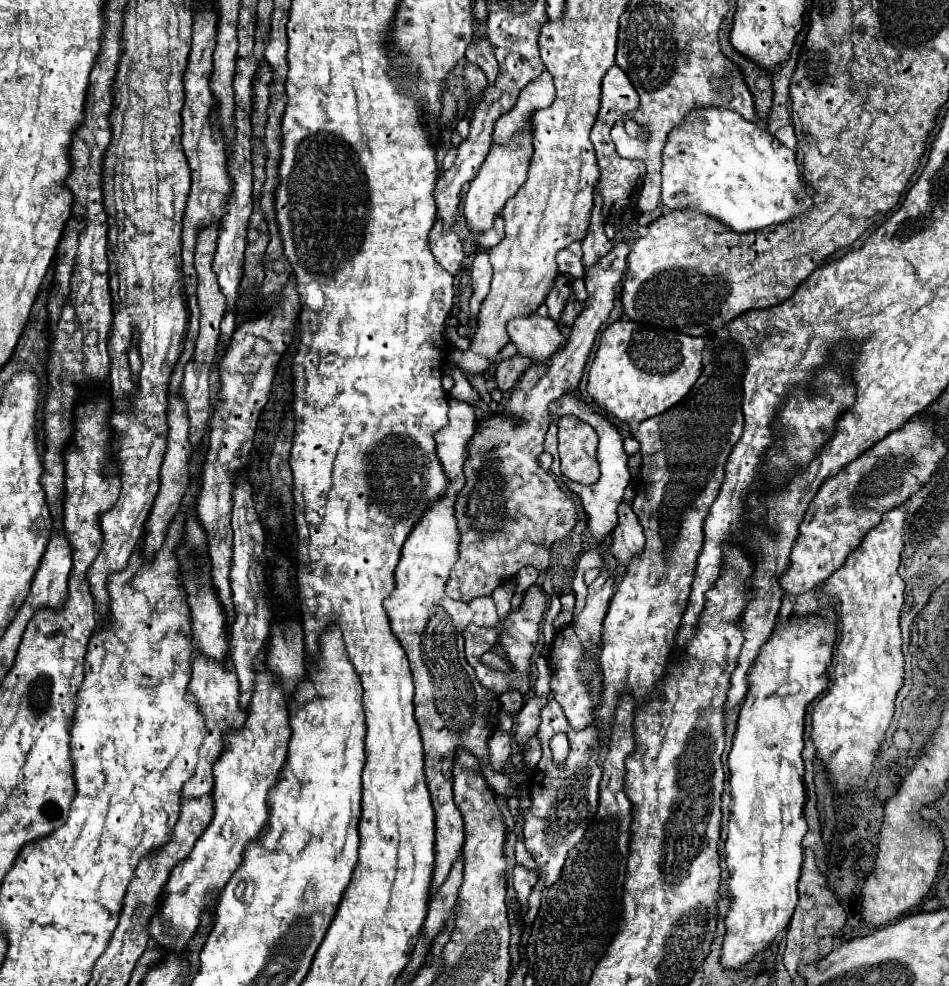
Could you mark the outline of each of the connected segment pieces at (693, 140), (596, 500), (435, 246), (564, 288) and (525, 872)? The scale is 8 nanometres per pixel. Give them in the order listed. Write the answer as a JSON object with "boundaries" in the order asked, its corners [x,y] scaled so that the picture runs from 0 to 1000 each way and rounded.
{"boundaries":[[[[732,109],[724,115],[724,119],[718,125],[720,127],[713,127],[705,135],[703,145],[699,149],[697,204],[705,212],[732,210],[739,216],[756,220],[777,236],[787,236],[810,228],[827,226],[834,224],[838,218],[844,218],[850,212],[855,212],[857,204],[844,188],[838,165],[838,153],[829,151],[808,131],[783,121],[779,115],[770,111],[760,109]]],[[[595,399],[595,401],[591,401],[587,407],[583,407],[581,411],[579,411],[579,417],[583,419],[583,421],[608,421],[608,423],[612,423],[614,427],[619,427],[627,437],[629,437],[629,441],[631,441],[631,453],[629,453],[629,468],[631,468],[631,478],[633,478],[633,484],[631,484],[631,488],[627,490],[627,492],[623,492],[623,494],[616,494],[616,492],[606,492],[606,489],[597,486],[593,480],[591,480],[591,476],[589,476],[589,459],[587,459],[587,439],[576,439],[574,441],[574,457],[579,457],[581,461],[583,461],[583,472],[581,472],[581,480],[587,484],[587,486],[592,487],[597,496],[602,498],[602,500],[606,500],[610,506],[612,506],[612,512],[614,512],[614,516],[616,516],[616,520],[619,520],[619,530],[621,530],[621,541],[623,541],[623,545],[631,551],[631,553],[635,553],[635,549],[640,547],[640,543],[648,537],[648,532],[650,532],[650,514],[652,514],[652,508],[656,506],[656,500],[659,500],[659,494],[663,492],[663,486],[665,486],[665,482],[663,482],[663,476],[661,476],[661,459],[659,459],[659,455],[656,455],[656,443],[654,443],[654,439],[650,437],[650,433],[638,423],[638,421],[631,421],[629,417],[625,417],[619,409],[614,409],[612,405],[608,405],[604,399]]],[[[460,222],[454,236],[452,236],[452,253],[458,261],[458,265],[473,275],[475,279],[482,279],[482,275],[486,273],[488,267],[488,248],[486,242],[475,234],[475,236],[467,236],[465,234],[465,224]]],[[[589,277],[587,283],[585,283],[585,289],[581,291],[581,295],[579,295],[576,303],[574,303],[574,309],[576,309],[576,313],[579,313],[579,322],[581,322],[583,326],[589,328],[589,319],[591,319],[591,315],[593,315],[597,303],[600,303],[600,299],[602,299],[600,283],[597,283],[593,277]]],[[[543,879],[541,881],[541,900],[545,904],[545,912],[551,920],[551,924],[555,924],[555,910],[560,906],[560,902],[564,900],[566,896],[566,885],[564,883],[557,883],[557,881],[549,881],[549,879]]]]}

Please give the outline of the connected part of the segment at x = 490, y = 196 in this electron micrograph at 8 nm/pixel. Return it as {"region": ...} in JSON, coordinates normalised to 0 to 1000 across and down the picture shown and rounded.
{"region":[[[555,121],[555,127],[543,135],[536,145],[532,147],[519,147],[513,161],[509,163],[505,175],[501,177],[501,182],[494,186],[494,194],[490,198],[488,204],[488,214],[492,220],[492,228],[496,234],[511,234],[519,230],[519,222],[524,216],[528,216],[530,208],[534,206],[534,202],[538,202],[545,192],[553,186],[555,180],[555,169],[560,163],[560,153],[562,153],[562,121]]]}

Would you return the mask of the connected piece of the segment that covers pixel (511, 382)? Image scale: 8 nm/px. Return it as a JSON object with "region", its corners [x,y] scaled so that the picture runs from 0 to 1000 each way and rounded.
{"region":[[[543,362],[528,366],[526,372],[524,372],[524,376],[522,376],[524,395],[526,395],[528,399],[538,397],[538,395],[543,392],[543,388],[547,386],[547,382],[551,380],[551,376],[555,374],[557,368],[560,368],[557,364],[543,364]]]}

